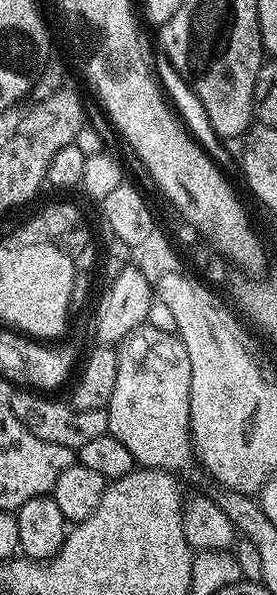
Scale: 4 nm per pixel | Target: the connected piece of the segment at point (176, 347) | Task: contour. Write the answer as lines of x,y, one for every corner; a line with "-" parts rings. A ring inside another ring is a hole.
149,324
134,328
118,343
118,380
114,380
114,396
108,405
108,433
114,435
134,456
136,466
146,470
181,472
194,462
192,425
190,424
190,352
175,333

